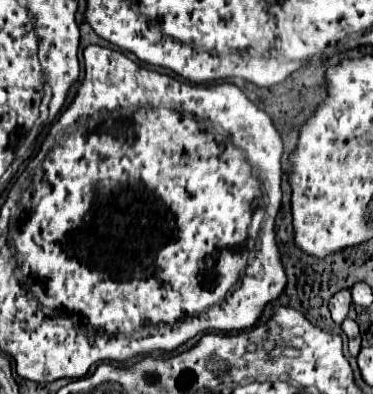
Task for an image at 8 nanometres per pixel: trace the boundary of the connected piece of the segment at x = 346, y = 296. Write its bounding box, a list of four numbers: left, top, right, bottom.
[329,290,351,324]

